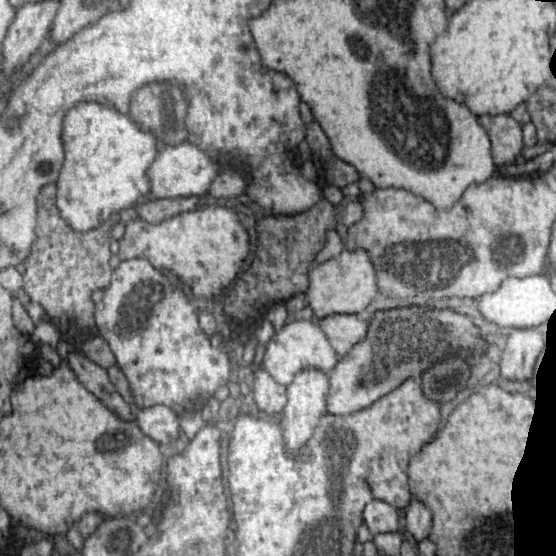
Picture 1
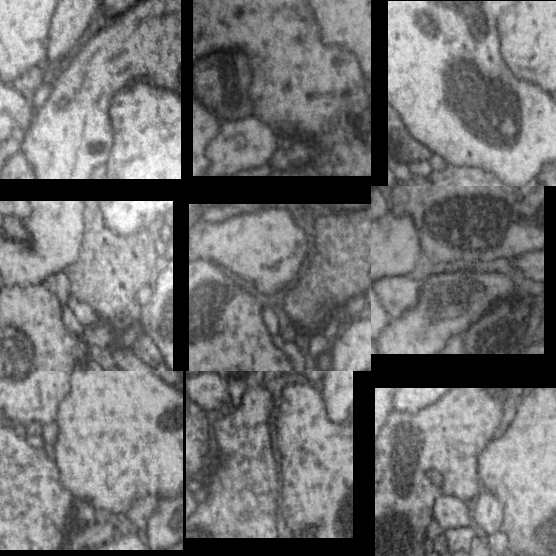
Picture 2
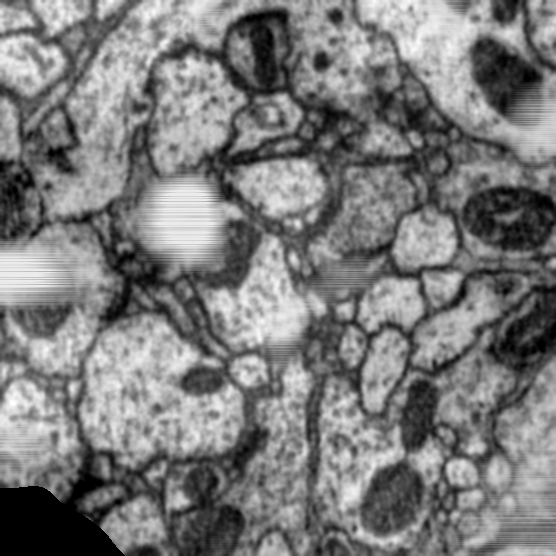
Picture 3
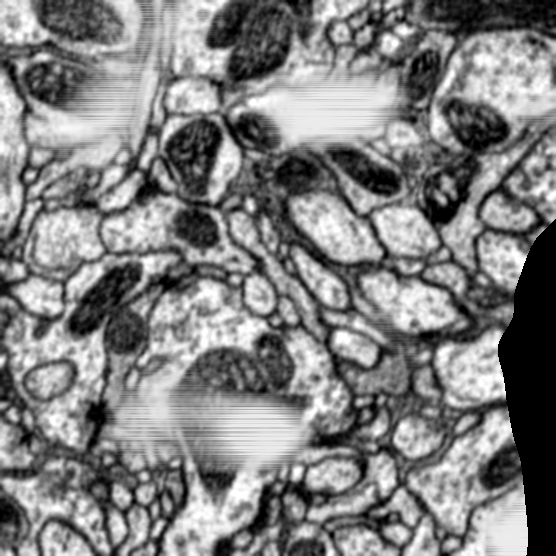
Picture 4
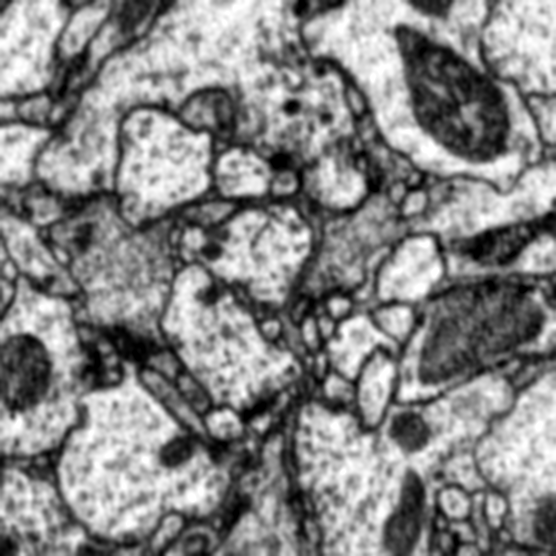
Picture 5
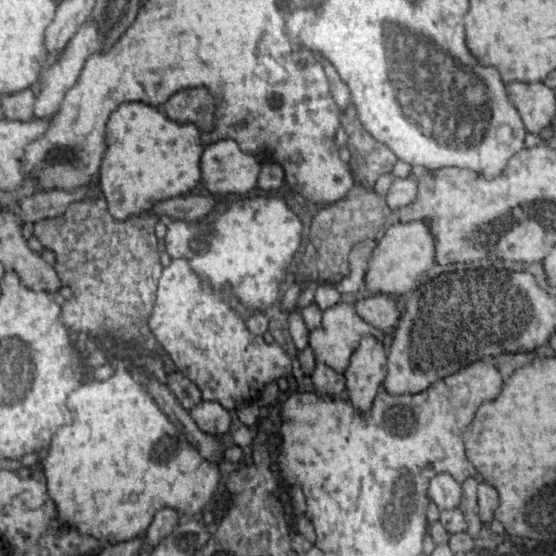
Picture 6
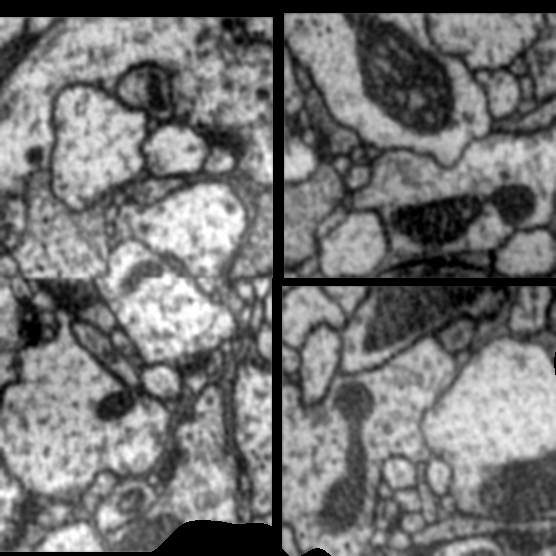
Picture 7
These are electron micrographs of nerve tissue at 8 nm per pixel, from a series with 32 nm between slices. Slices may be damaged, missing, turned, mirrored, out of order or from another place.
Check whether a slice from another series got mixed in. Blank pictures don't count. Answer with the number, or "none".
4

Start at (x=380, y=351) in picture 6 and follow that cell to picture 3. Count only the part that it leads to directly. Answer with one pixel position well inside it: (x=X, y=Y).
(x=389, y=354)

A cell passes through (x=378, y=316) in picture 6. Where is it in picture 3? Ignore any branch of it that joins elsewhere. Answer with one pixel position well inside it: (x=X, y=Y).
(x=441, y=287)

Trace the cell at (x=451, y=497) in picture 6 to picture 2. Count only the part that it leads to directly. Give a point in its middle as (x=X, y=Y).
(x=451, y=512)

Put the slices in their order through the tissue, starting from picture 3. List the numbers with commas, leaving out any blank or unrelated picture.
3, 2, 1, 7, 5, 6

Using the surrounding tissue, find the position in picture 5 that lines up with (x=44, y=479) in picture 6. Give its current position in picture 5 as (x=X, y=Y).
(x=53, y=480)

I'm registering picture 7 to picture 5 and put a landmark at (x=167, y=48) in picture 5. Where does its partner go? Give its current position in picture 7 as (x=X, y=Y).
(x=103, y=25)

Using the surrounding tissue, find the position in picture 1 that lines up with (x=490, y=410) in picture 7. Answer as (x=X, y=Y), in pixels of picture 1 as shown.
(x=474, y=458)

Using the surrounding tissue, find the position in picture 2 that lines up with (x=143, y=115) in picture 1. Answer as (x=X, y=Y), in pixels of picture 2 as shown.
(x=205, y=88)

